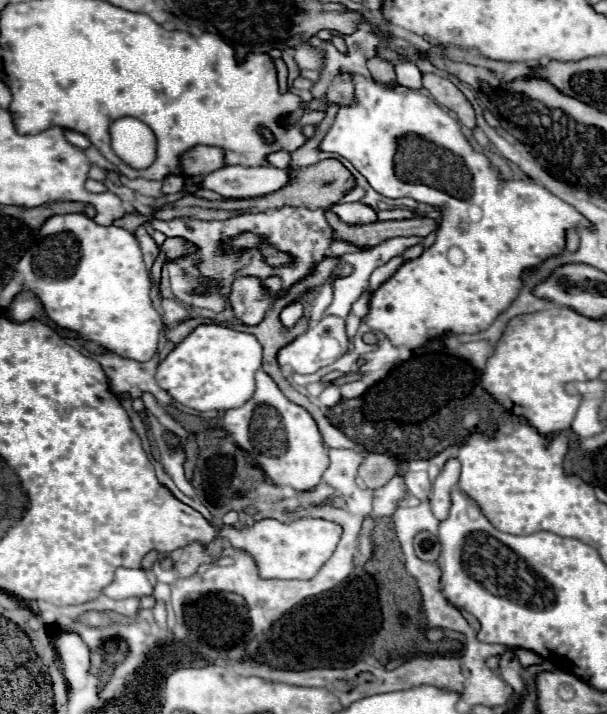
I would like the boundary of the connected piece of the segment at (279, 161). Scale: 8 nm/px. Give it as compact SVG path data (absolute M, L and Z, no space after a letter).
M274 152L268 156L268 162L276 168L284 168L284 170L292 170L290 166L290 154L288 152Z

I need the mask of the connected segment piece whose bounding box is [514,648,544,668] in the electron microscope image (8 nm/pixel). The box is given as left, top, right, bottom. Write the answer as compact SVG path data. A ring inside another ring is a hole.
M514 648L514 652L516 652L516 656L518 656L520 664L524 664L524 668L528 668L528 666L538 666L538 664L542 664L542 662L544 662L540 656L536 656L536 654L534 654L534 652L530 652L530 650Z

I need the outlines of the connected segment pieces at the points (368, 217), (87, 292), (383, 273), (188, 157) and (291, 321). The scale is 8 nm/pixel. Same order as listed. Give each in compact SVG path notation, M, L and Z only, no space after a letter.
M354 202L354 204L334 204L332 212L344 222L344 224L372 224L378 220L378 214L374 208Z
M84 214L50 216L38 236L38 244L20 258L16 270L24 278L24 290L40 298L48 318L122 358L150 360L164 324L150 300L152 282L136 238L124 228L100 226Z
M392 258L390 262L386 262L386 264L382 264L382 266L378 266L374 272L372 272L372 276L370 276L370 284L368 284L368 292L374 292L382 282L386 282L400 266L404 264L404 260L402 258Z
M198 146L190 150L188 154L182 156L182 168L184 168L184 178L200 182L206 174L214 172L216 168L222 166L224 152L220 148L210 148L210 146Z
M294 300L288 306L284 306L284 310L280 312L280 322L284 328L292 328L302 316L304 316L304 302Z

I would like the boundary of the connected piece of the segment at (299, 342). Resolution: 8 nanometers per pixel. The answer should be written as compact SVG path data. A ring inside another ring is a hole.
M324 316L302 336L278 352L280 366L290 366L298 374L312 374L336 362L348 350L346 324L338 316Z

